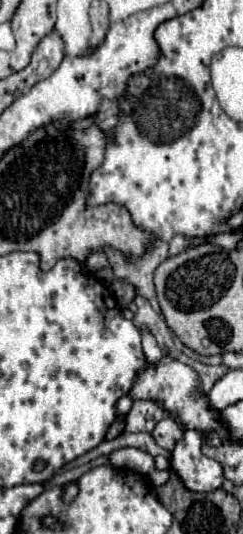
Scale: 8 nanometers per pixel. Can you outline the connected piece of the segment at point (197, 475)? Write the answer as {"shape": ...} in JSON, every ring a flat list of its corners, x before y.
{"shape":[[185,430,183,438,177,440,169,458,171,470,191,492,211,492,221,488,223,482,221,466,201,454,201,444,201,432]]}

